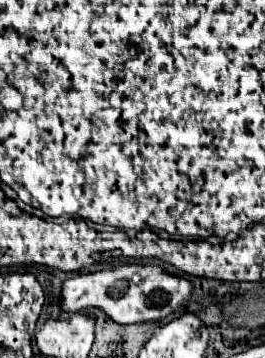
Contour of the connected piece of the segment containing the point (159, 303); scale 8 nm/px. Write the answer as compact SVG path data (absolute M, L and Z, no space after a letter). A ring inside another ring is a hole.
M125 264L115 266L103 272L79 274L67 278L61 284L59 306L63 312L81 312L87 308L103 310L117 324L139 324L153 322L169 316L169 312L179 310L191 296L191 282L179 276L171 276L163 272L159 266L141 266L141 264Z

